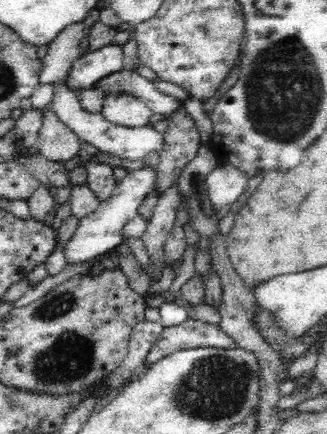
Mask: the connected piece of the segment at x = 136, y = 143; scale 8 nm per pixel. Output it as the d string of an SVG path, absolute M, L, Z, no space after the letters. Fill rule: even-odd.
M65 81L54 85L54 95L47 108L69 129L72 129L81 142L92 145L99 153L109 153L113 157L119 157L119 159L142 161L143 157L149 153L161 154L163 152L165 146L163 133L158 133L152 126L123 127L122 125L115 125L107 121L102 113L89 113L83 110L79 101L79 92L69 88Z

